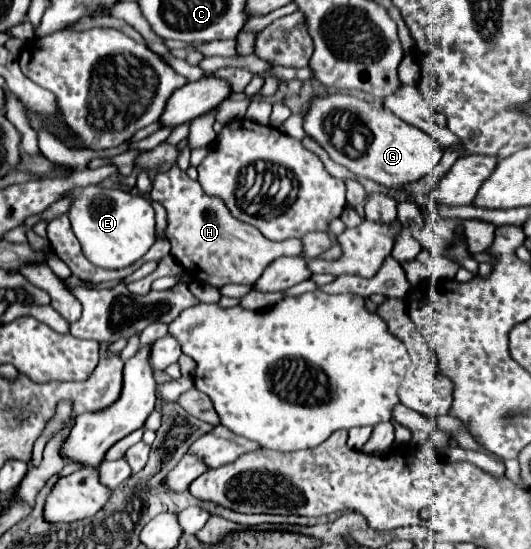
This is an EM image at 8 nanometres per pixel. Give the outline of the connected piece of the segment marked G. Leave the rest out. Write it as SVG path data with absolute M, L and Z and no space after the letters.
M347 94L315 96L307 106L303 128L329 152L331 160L357 176L365 176L397 192L405 192L409 182L427 176L443 156L443 150L427 132L409 126L389 110L373 108L363 98Z

